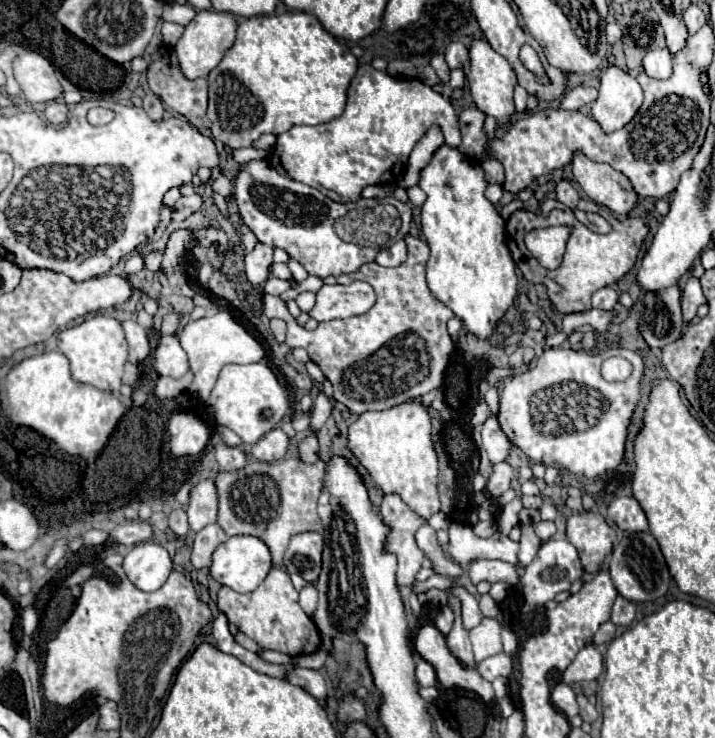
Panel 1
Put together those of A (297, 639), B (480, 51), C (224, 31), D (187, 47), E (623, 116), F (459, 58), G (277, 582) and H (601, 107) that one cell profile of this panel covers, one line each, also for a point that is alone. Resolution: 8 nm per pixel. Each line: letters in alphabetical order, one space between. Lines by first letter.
A G
B
C D
E H
F

